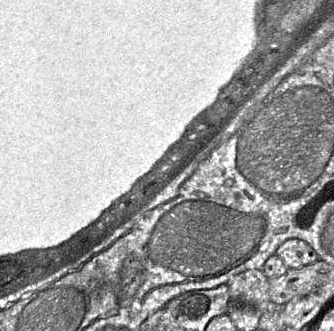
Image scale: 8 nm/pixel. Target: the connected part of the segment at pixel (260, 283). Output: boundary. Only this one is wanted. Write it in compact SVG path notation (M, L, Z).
M247 270L231 278L227 284L233 303L254 307L261 313L272 306L269 279L262 270Z

